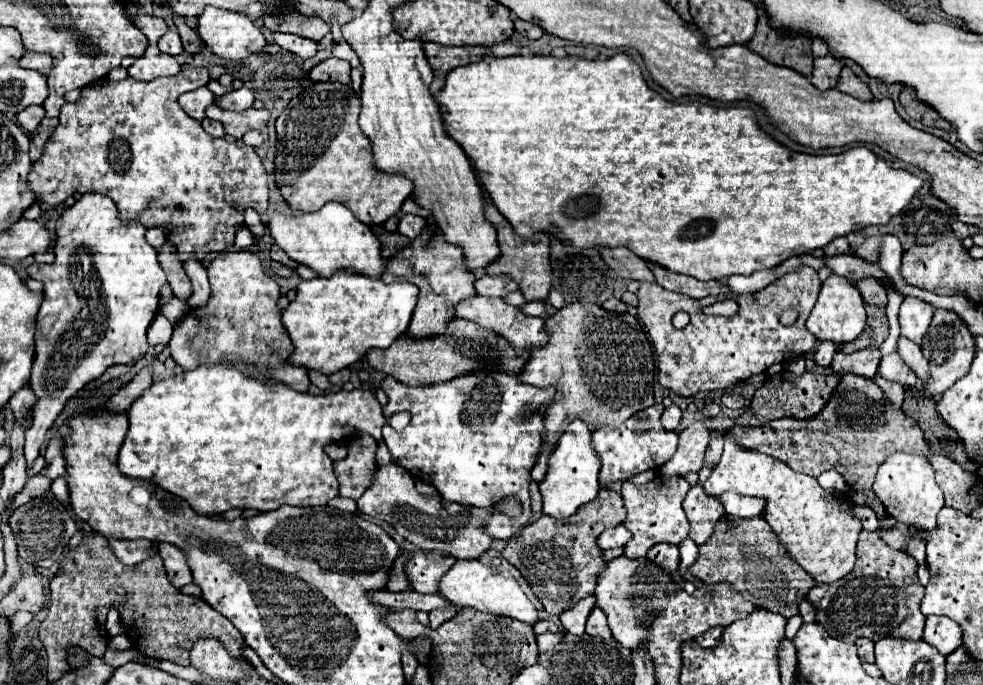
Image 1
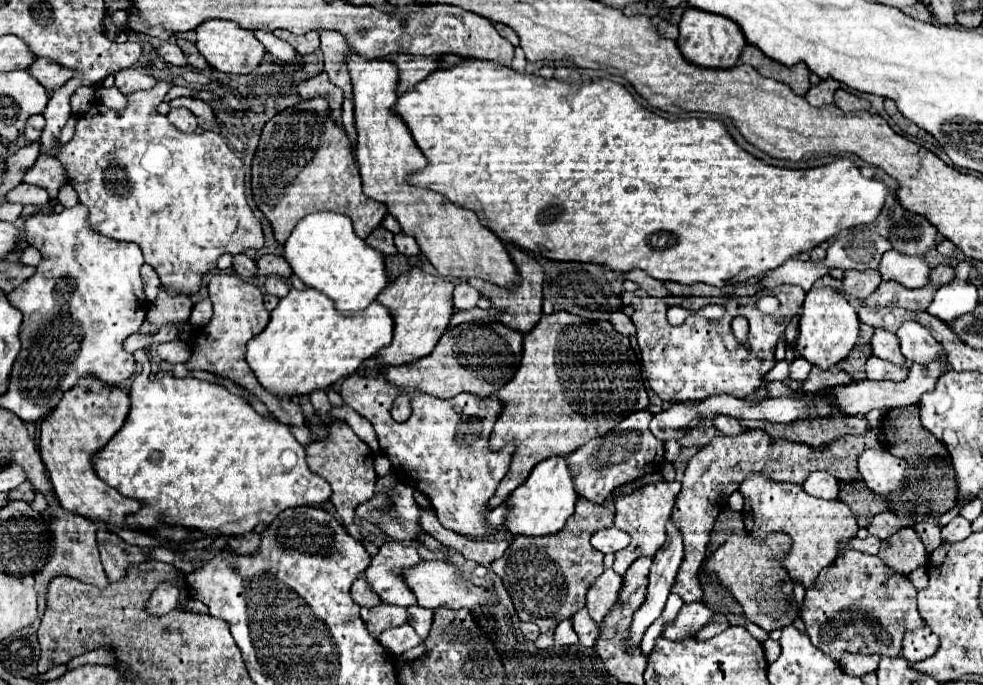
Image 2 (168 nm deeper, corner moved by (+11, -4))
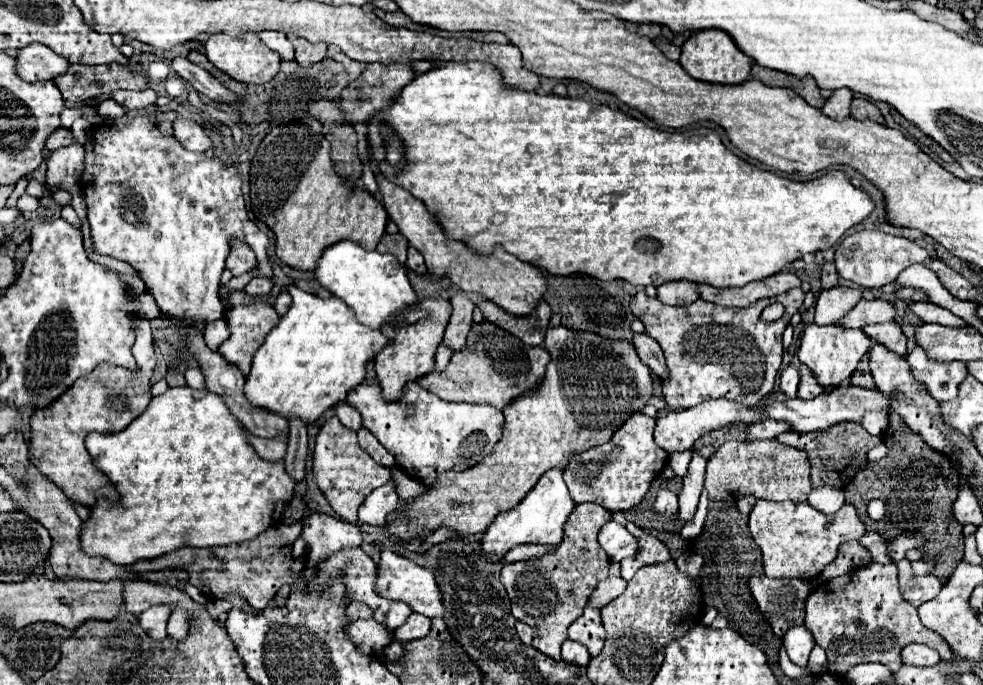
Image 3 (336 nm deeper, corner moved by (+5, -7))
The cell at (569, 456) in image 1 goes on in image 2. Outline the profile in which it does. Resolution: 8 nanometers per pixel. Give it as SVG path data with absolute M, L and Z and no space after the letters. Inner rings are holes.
M550 457L540 461L524 485L514 489L508 497L508 517L502 523L502 529L510 535L554 535L560 533L568 517L574 513L574 503L578 495L574 493L574 483L564 457Z

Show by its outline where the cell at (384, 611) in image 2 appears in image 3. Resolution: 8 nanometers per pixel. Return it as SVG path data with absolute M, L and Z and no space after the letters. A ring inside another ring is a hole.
M356 620L352 628L348 628L348 636L362 646L366 654L378 654L392 642L392 630L388 630L378 620Z

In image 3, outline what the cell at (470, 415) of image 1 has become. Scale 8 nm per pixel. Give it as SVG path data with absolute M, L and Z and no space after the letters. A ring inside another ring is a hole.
M408 382L402 390L402 398L396 402L384 400L378 384L358 384L348 392L346 402L350 402L350 406L362 414L362 426L368 428L396 458L398 468L412 480L418 480L426 486L436 484L436 478L442 472L462 472L478 464L502 438L504 416L498 408L490 404L444 402L416 382ZM402 404L416 404L416 414L408 418Z

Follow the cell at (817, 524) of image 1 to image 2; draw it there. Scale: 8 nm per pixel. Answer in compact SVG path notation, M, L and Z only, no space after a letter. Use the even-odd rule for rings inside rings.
M754 473L754 477L748 477L740 491L746 499L746 505L742 513L746 515L746 531L756 539L766 539L772 533L786 533L792 539L790 551L782 557L782 567L788 571L792 581L802 583L804 587L814 585L818 573L834 563L838 555L838 541L844 537L856 537L858 525L848 509L846 503L840 499L824 501L806 495L802 485L790 485L790 483L776 483L768 477L762 477L762 473Z

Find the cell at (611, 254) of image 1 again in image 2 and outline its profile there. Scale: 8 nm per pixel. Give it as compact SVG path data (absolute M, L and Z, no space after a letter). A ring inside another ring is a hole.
M640 269L630 271L630 273L624 273L624 277L630 279L630 281L634 281L634 283L638 283L648 295L654 295L654 297L668 297L670 295L670 291L666 289L666 285L662 281L650 277L648 273L644 273Z

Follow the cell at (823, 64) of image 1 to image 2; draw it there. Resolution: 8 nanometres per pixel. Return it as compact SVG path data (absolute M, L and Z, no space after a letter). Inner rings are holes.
M826 79L822 81L820 85L812 87L808 93L806 93L806 101L814 107L822 107L822 105L828 105L828 103L834 103L834 93L836 89L840 87L838 81L834 79Z

